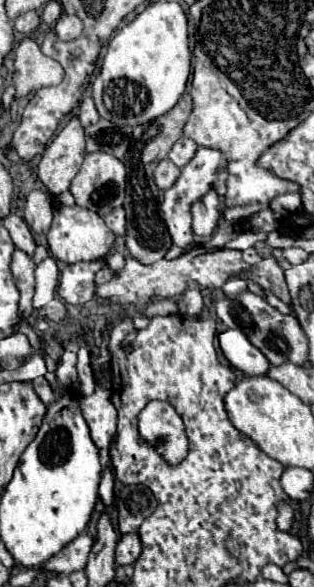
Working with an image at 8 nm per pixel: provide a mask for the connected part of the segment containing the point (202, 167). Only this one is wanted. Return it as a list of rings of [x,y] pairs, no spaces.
[[[199,146],[195,156],[191,158],[191,162],[181,170],[181,176],[177,178],[177,182],[165,192],[165,200],[160,203],[160,210],[162,218],[173,238],[173,242],[177,246],[181,246],[183,250],[191,250],[193,244],[195,244],[195,238],[193,238],[193,230],[191,230],[191,212],[189,212],[189,206],[193,200],[205,196],[209,192],[209,188],[213,186],[215,178],[217,178],[217,170],[221,168],[223,164],[223,154],[215,148],[209,148],[209,146]]]

